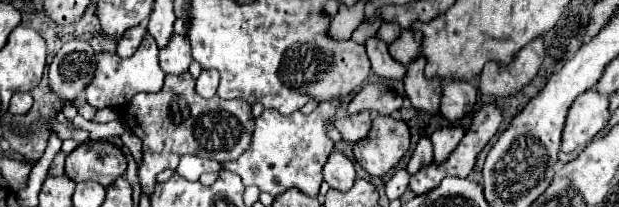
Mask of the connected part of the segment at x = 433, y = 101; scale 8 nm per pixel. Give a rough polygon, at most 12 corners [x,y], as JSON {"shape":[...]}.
{"shape":[[423,55],[407,65],[405,95],[415,109],[437,113],[441,79],[427,79]]}

